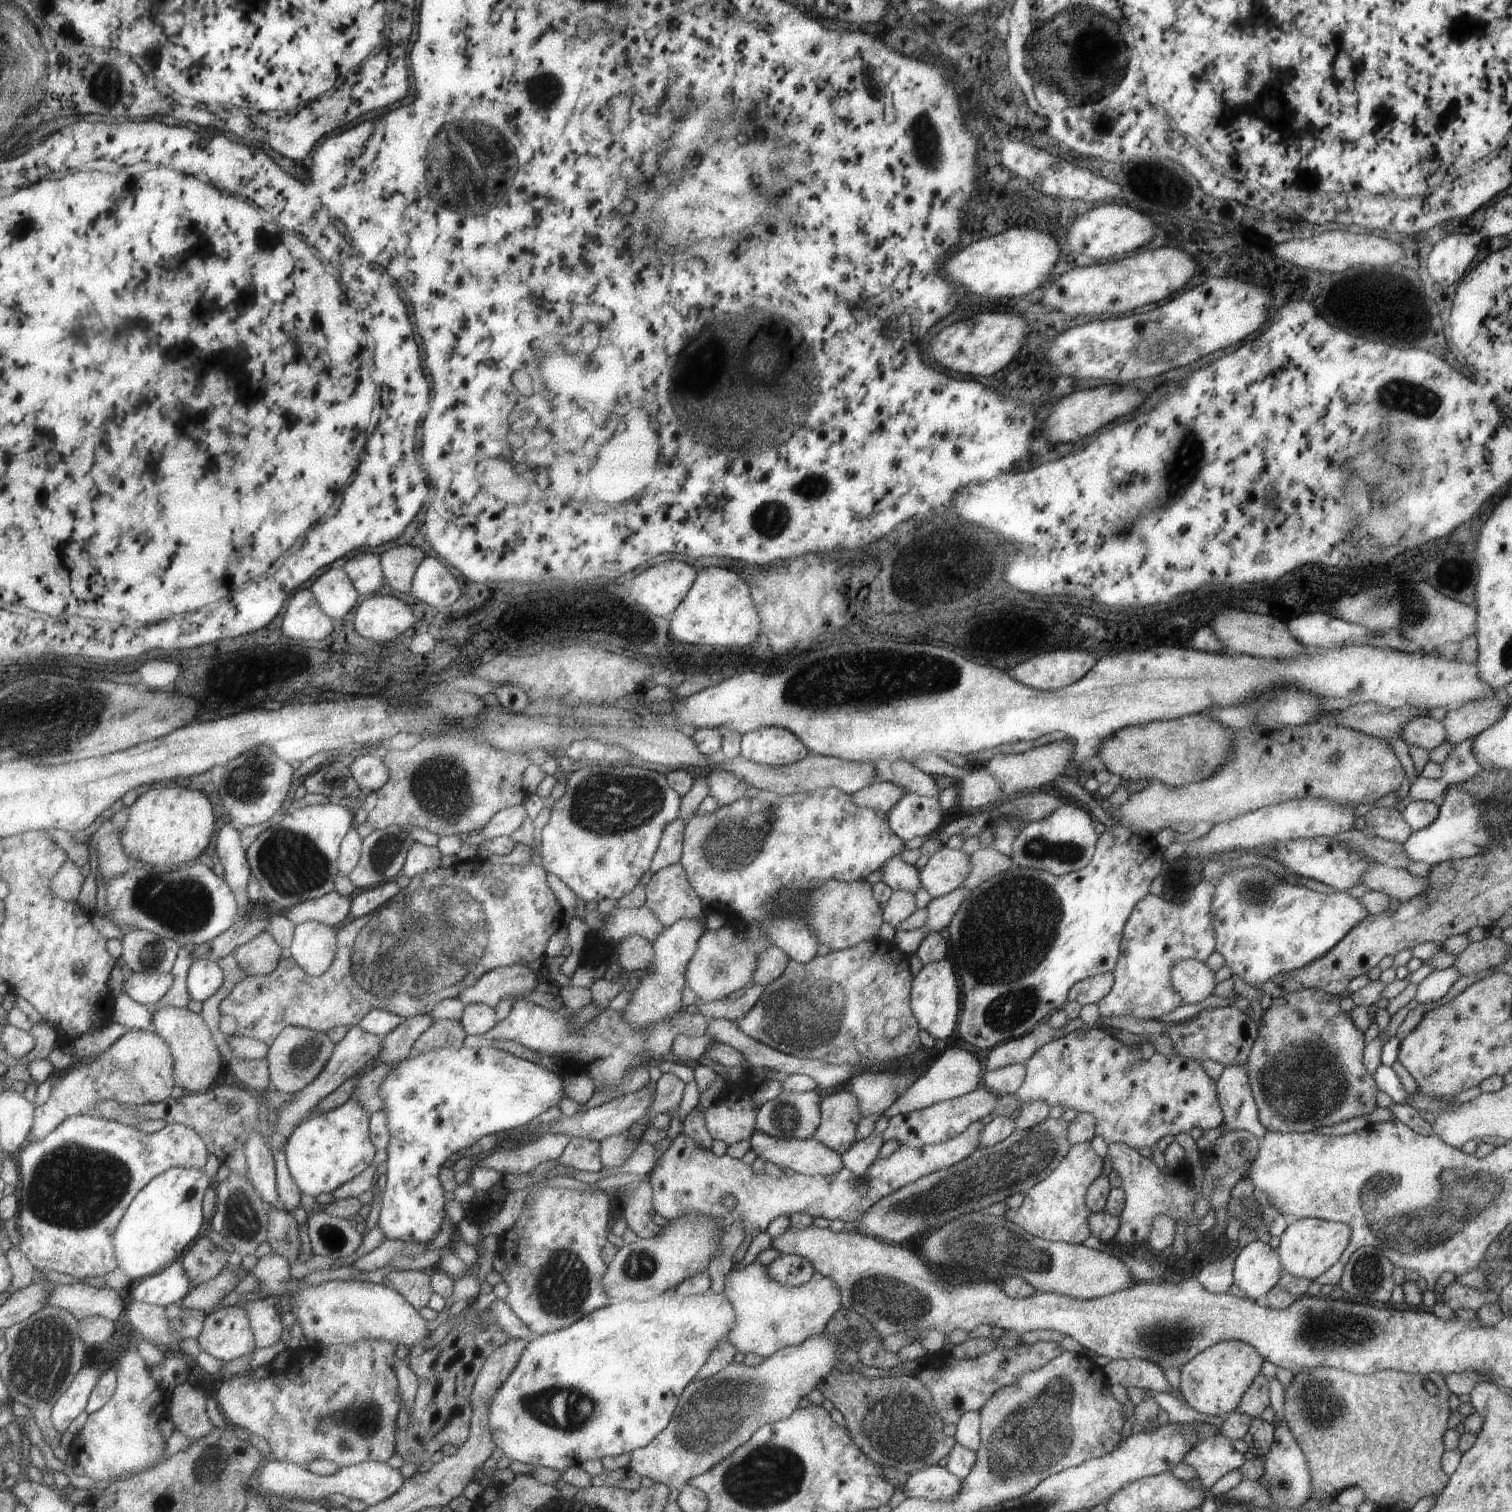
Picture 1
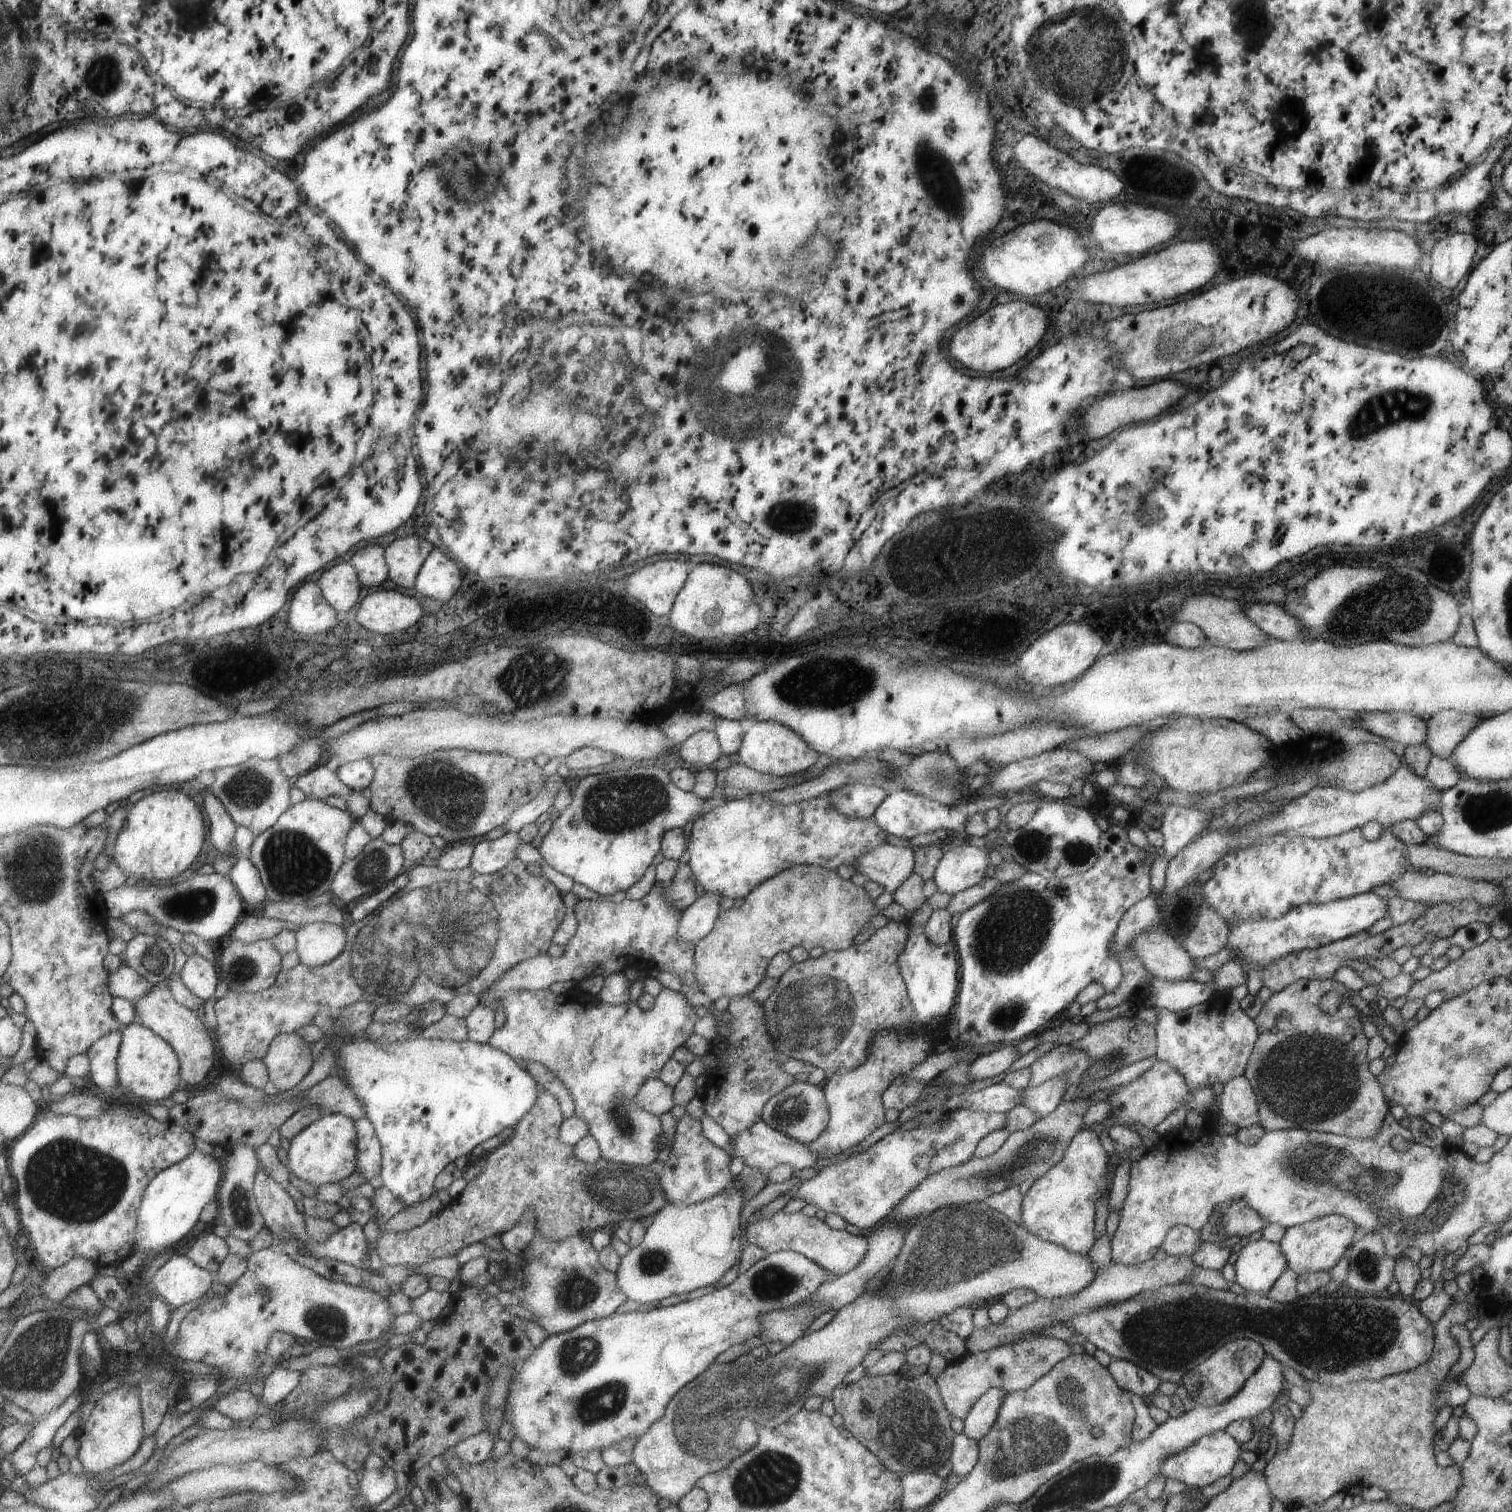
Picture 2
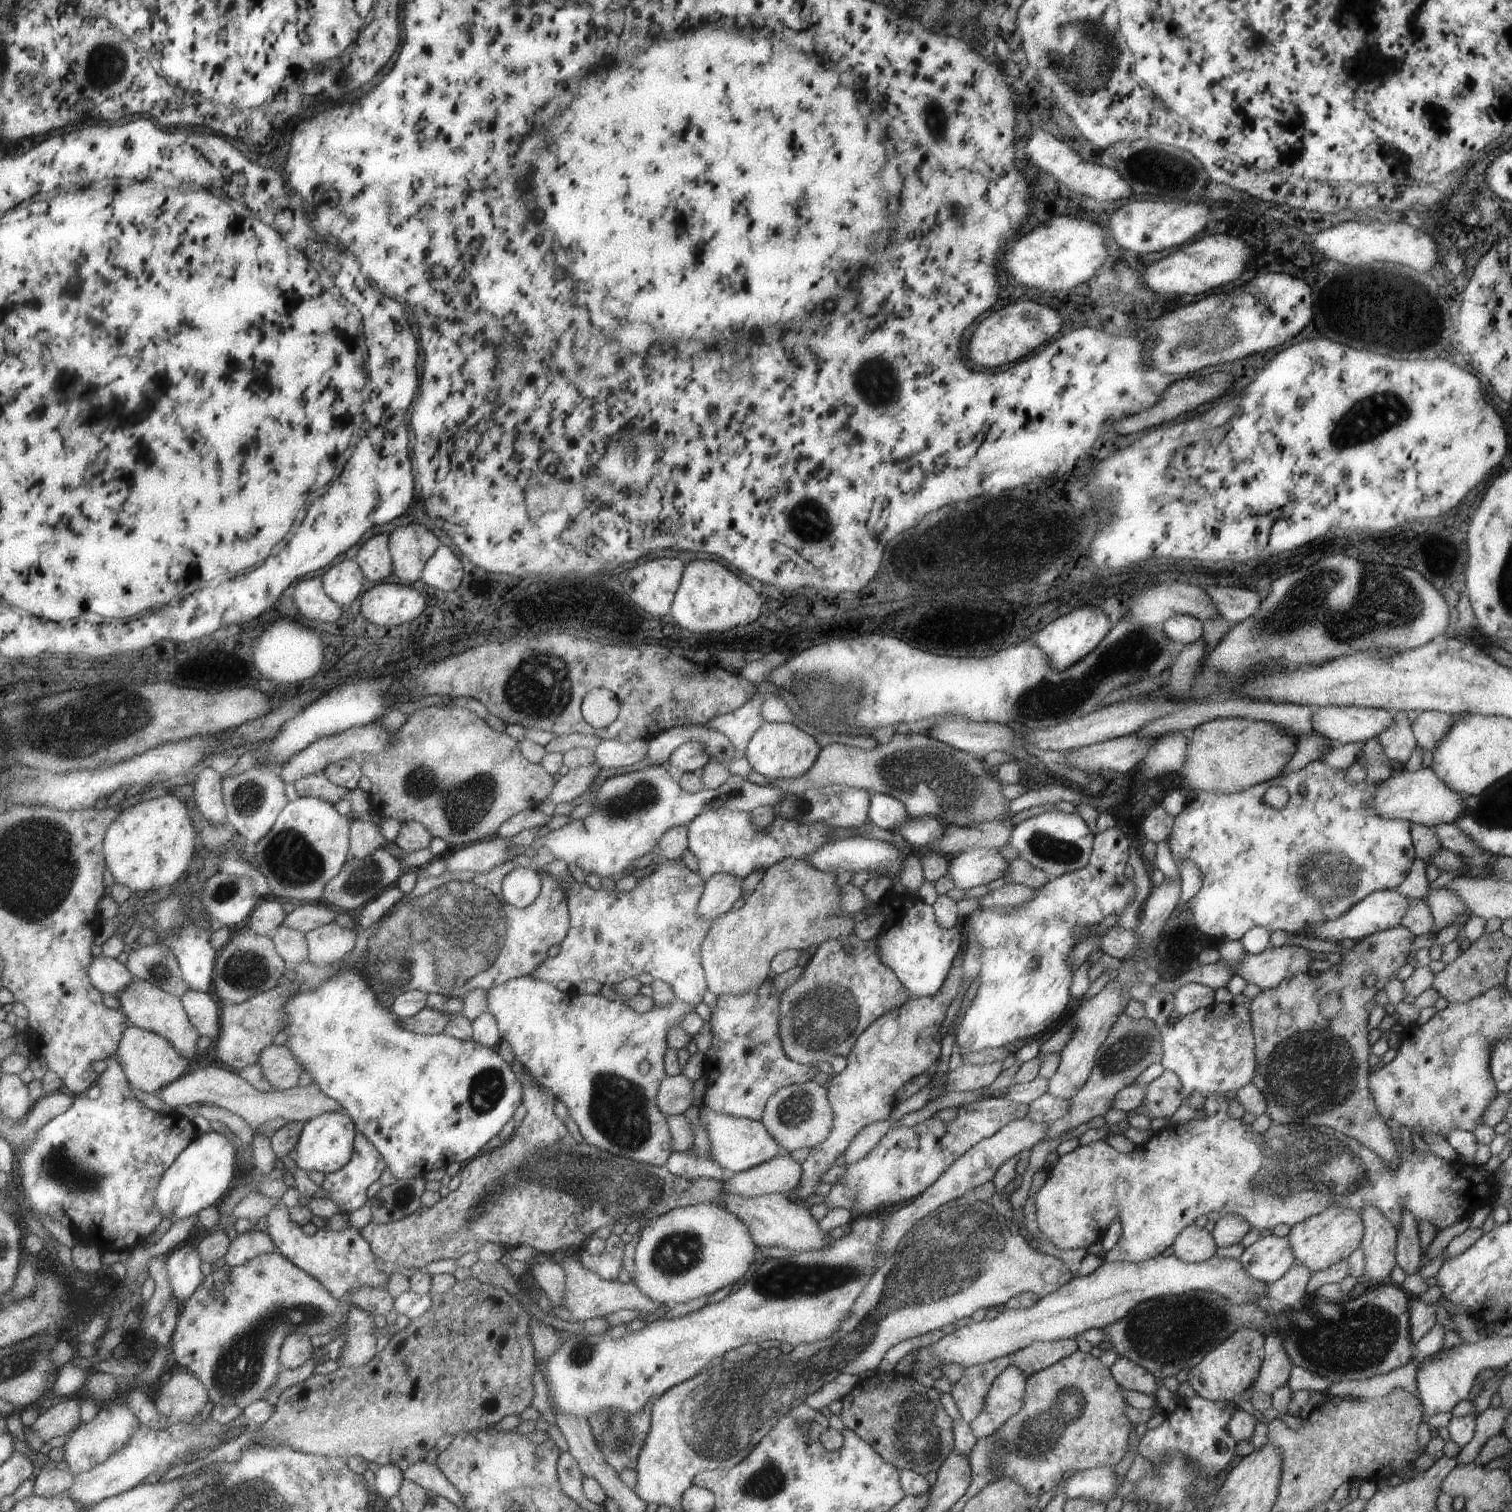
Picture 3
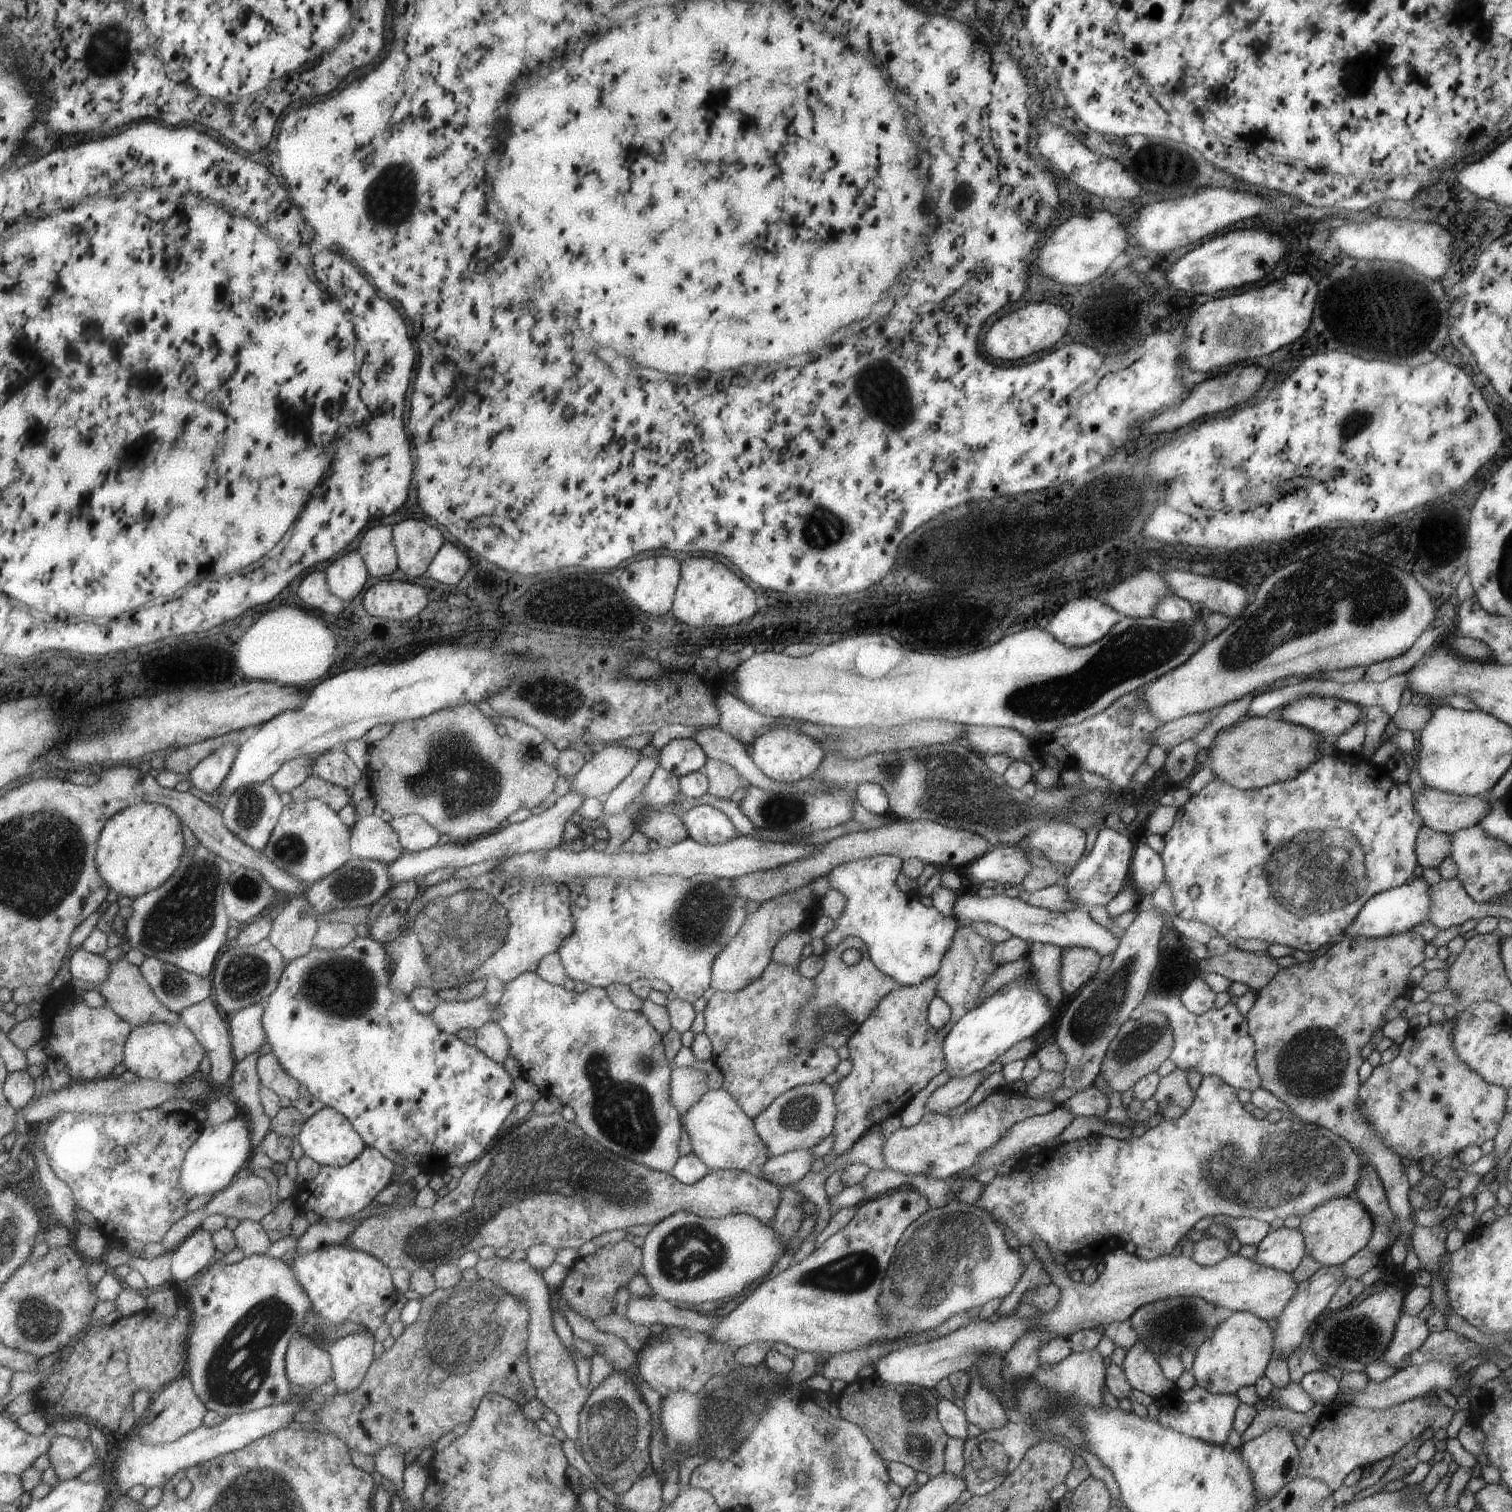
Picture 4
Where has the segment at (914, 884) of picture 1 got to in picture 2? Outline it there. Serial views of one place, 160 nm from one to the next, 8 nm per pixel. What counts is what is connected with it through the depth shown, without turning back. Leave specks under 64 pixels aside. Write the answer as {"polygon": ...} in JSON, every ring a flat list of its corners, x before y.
{"polygon":[[885,843,857,856,857,866,853,864,853,867,856,873,892,894,913,873,914,856,911,848,897,848]]}

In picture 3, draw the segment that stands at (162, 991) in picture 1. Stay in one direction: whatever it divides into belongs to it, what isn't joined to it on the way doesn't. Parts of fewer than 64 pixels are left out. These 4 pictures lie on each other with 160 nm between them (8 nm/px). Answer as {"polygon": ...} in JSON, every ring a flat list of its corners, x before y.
{"polygon":[[97,955,95,961,88,968,89,979,101,993,117,995,122,992,135,977,127,965,119,960]]}

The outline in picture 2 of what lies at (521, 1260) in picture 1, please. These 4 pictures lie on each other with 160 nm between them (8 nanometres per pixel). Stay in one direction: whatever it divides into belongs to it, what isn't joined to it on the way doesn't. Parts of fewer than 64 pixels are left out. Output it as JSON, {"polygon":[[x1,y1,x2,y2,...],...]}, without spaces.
{"polygon":[[536,1232,526,1249,526,1255,530,1256,527,1261,523,1262,526,1264,528,1281,521,1293,517,1295,525,1304,523,1308,533,1313,535,1322,547,1331,549,1336,568,1332,586,1321,612,1316,616,1309,627,1300,618,1289,614,1274,605,1271,597,1261,597,1252,590,1244,589,1235,574,1235,555,1243,543,1239]]}

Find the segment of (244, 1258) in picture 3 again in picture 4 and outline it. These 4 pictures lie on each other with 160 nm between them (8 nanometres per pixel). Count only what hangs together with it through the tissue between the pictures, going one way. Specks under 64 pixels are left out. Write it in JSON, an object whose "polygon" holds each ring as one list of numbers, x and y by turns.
{"polygon":[[243,1220,234,1232,237,1238,237,1248,245,1254,245,1257,266,1254,273,1244,261,1222]]}

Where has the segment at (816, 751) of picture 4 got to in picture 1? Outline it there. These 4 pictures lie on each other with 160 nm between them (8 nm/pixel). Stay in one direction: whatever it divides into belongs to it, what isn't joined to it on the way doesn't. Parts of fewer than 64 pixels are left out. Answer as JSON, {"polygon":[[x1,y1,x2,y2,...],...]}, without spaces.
{"polygon":[[761,727,740,736,740,755,754,763,780,767,800,761,809,754,808,748,790,730,781,727]]}

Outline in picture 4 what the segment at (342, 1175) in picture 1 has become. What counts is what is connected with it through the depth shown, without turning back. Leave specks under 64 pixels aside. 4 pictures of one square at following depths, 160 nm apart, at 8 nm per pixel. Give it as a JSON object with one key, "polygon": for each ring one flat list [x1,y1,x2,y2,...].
{"polygon":[[326,1106,324,1110,315,1114,311,1119,307,1119,297,1140,306,1156,313,1159,320,1166,327,1165,333,1168,349,1165,349,1162,358,1157,361,1150,364,1150,366,1146,364,1140,360,1138,355,1128,349,1123,349,1120,339,1111,333,1110,329,1106]]}

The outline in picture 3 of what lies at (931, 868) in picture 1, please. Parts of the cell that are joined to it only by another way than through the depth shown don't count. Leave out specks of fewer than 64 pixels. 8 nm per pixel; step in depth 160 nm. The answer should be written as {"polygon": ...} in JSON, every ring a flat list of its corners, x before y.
{"polygon":[[969,848,948,860,947,874,953,888,968,890,985,886,998,878,1005,878,1008,862,992,848]]}

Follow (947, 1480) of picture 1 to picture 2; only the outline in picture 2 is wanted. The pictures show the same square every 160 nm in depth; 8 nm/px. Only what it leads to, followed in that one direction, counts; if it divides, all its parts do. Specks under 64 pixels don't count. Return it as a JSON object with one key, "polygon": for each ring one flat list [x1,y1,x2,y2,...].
{"polygon":[[915,1472,900,1476,902,1496,900,1507,914,1510,934,1501,943,1487,942,1473]]}

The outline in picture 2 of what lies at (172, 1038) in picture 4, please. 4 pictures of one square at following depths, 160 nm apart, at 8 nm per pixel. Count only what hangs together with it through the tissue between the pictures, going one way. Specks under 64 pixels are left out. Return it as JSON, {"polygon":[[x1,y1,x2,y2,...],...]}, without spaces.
{"polygon":[[140,1020,126,1026,123,1032,123,1042,117,1058,119,1082,129,1092,145,1102,165,1100,183,1085,181,1064,175,1048,162,1038,155,1030,144,1026]]}

